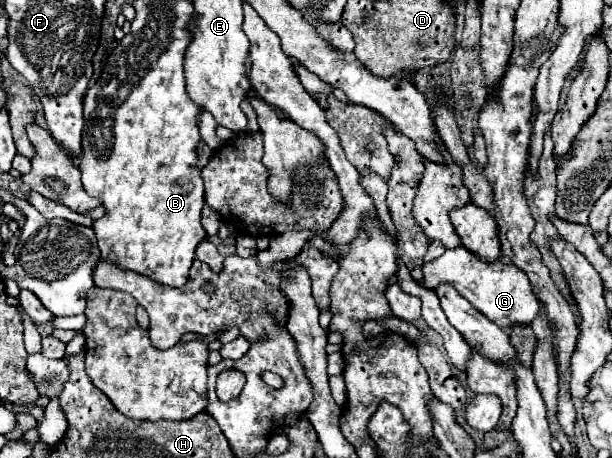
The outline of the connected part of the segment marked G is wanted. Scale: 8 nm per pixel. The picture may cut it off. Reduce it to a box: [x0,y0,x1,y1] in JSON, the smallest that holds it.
[416,247,540,329]

